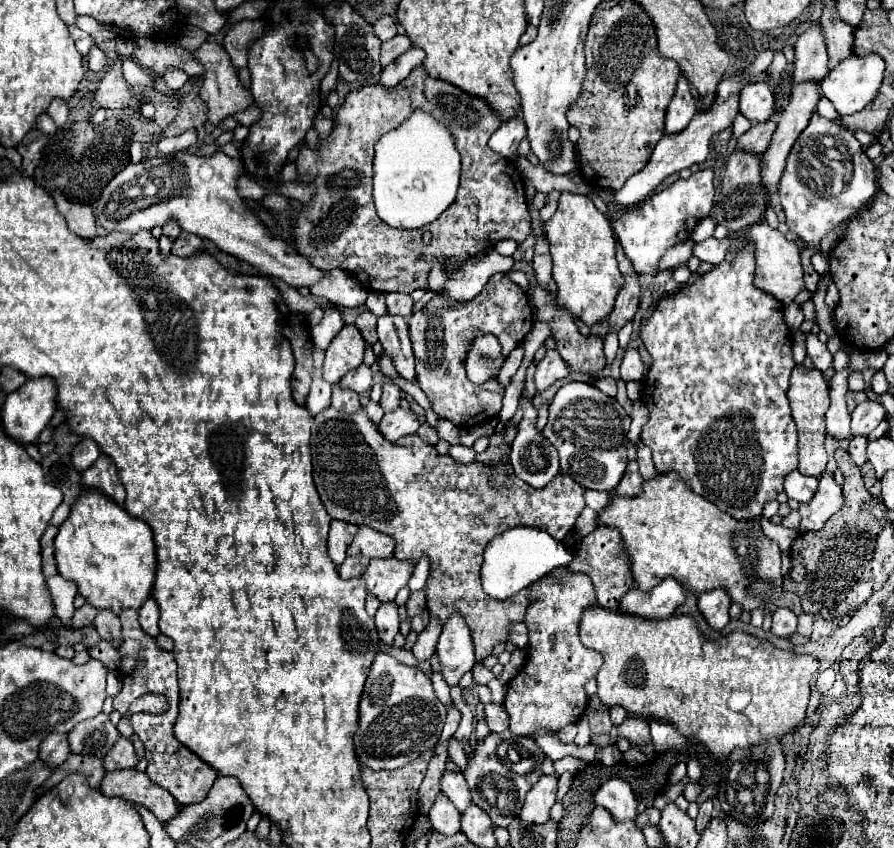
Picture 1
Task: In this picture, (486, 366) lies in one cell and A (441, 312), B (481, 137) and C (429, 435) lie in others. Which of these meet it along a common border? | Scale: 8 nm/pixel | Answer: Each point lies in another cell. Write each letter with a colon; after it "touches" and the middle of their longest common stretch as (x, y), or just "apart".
A: touches (467, 356)
B: apart
C: apart

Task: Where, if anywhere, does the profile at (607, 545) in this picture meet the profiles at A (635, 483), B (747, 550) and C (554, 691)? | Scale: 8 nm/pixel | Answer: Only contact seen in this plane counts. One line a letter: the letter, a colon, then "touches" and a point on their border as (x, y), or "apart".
A: apart
B: touches (625, 549)
C: touches (589, 579)

